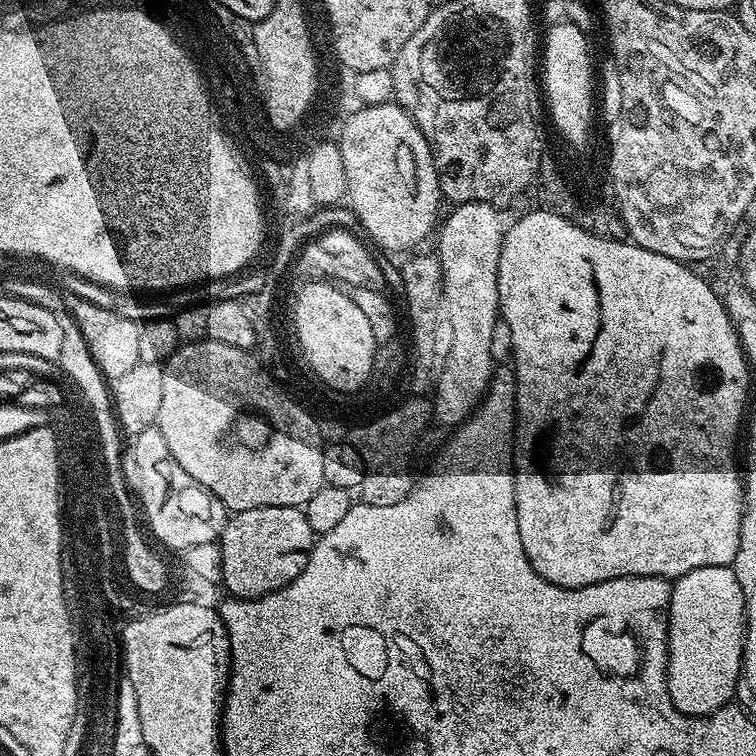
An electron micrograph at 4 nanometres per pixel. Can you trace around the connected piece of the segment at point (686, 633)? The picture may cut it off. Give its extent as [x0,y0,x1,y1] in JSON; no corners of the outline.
[668,566,746,716]

